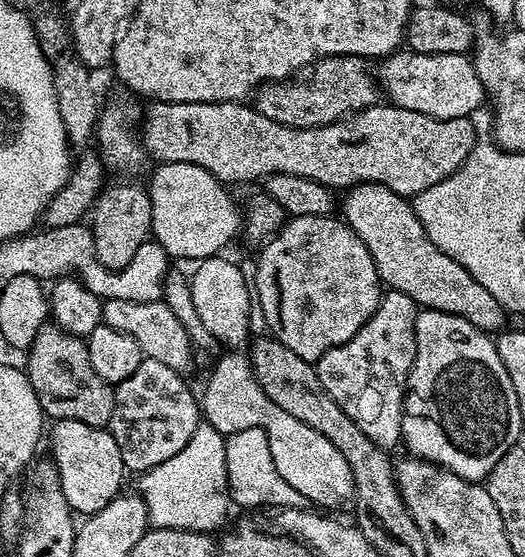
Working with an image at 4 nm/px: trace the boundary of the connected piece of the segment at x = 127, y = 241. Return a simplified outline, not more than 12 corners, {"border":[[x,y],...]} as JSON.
{"border":[[141,183],[99,192],[88,215],[96,257],[123,271],[151,238]]}

